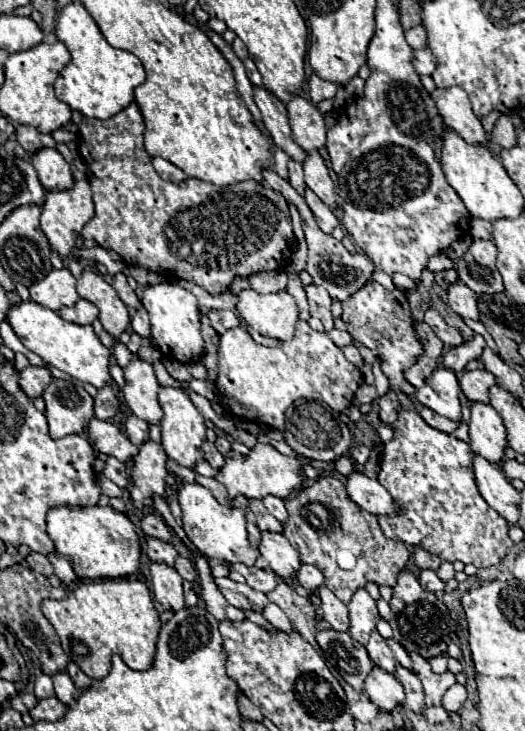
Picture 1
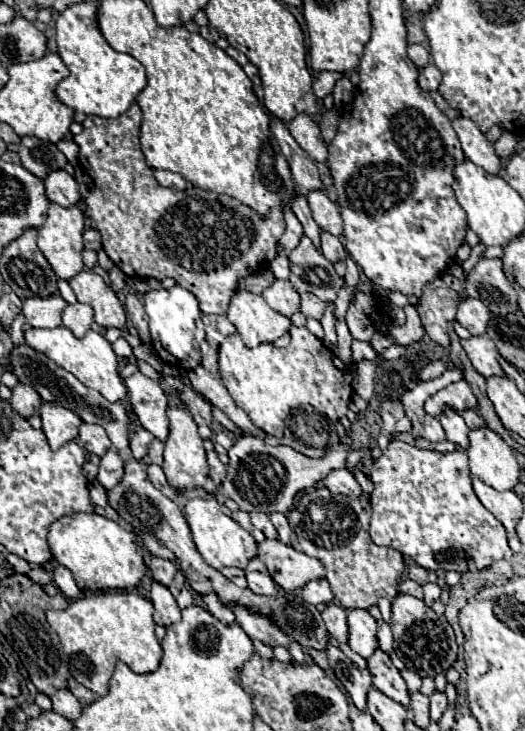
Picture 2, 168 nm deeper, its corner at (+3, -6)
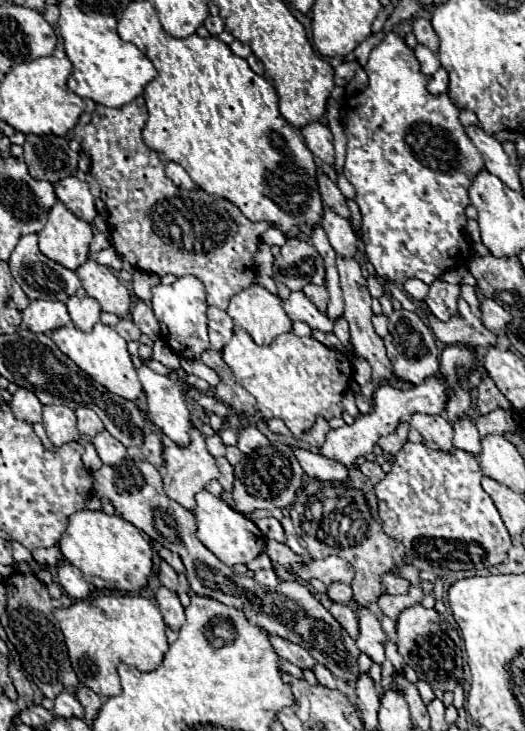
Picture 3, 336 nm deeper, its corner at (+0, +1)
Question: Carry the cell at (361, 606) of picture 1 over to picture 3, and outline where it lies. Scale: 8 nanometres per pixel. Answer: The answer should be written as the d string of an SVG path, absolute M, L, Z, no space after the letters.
M359 606L357 608L357 620L359 620L359 636L357 636L357 648L365 652L373 662L383 664L385 654L383 654L383 644L387 640L387 634L381 628L379 618L369 610Z

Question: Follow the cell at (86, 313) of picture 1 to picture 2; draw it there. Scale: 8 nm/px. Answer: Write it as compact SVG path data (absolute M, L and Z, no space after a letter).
M74 303L74 305L68 305L62 313L62 325L68 327L74 337L84 337L84 333L90 329L94 321L94 311L90 305L84 305L84 303Z

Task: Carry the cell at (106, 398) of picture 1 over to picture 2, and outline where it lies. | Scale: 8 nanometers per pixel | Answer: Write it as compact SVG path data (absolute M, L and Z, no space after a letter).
M26 343L16 345L10 355L8 355L8 367L10 373L16 375L16 379L22 385L30 385L32 389L36 389L36 393L40 395L40 399L44 403L50 405L62 405L70 411L74 411L84 423L96 423L102 425L112 441L112 445L120 451L124 447L128 447L128 413L124 409L122 403L110 403L108 399L104 399L98 391L82 385L72 373L68 373L66 369L58 367L54 361L50 361L44 353L28 347Z

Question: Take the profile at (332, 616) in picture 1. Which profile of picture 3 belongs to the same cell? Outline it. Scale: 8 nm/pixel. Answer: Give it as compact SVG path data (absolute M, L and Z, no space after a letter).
M331 602L329 612L331 612L333 618L347 630L347 634L349 634L351 638L357 638L357 634L359 634L359 630L357 630L357 616L355 616L355 612L351 610L349 604Z

